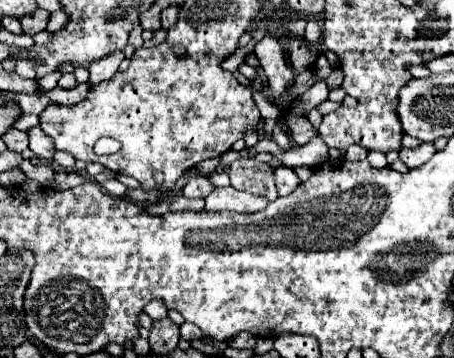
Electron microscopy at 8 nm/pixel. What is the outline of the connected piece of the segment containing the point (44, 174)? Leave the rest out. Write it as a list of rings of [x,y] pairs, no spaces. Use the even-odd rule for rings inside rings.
[[[24,159],[18,169],[22,169],[26,173],[28,179],[34,179],[38,181],[42,187],[50,187],[52,181],[54,181],[54,169],[46,163],[40,163],[40,165],[32,165],[28,159]]]

